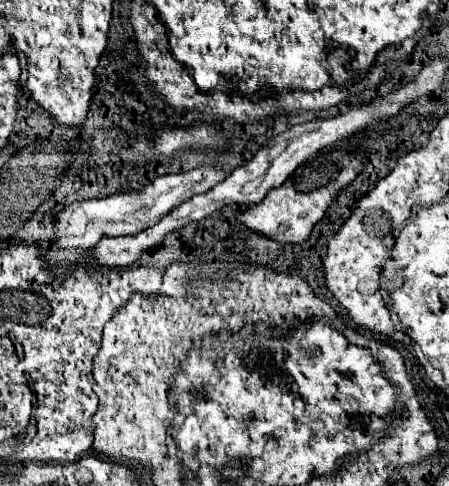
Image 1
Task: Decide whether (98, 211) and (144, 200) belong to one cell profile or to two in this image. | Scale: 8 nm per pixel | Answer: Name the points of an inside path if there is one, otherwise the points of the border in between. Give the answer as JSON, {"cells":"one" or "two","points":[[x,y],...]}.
{"cells":"one","points":[[121,210]]}

